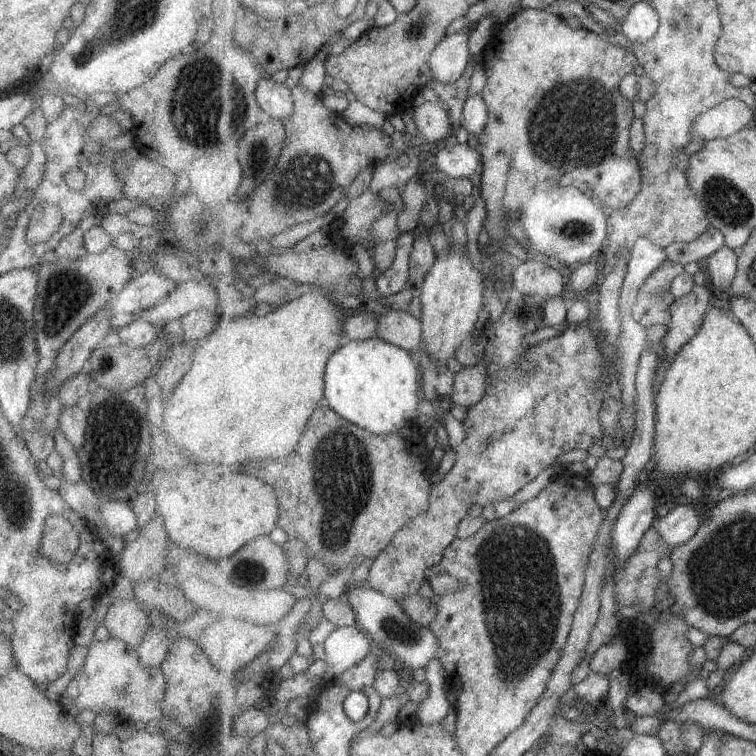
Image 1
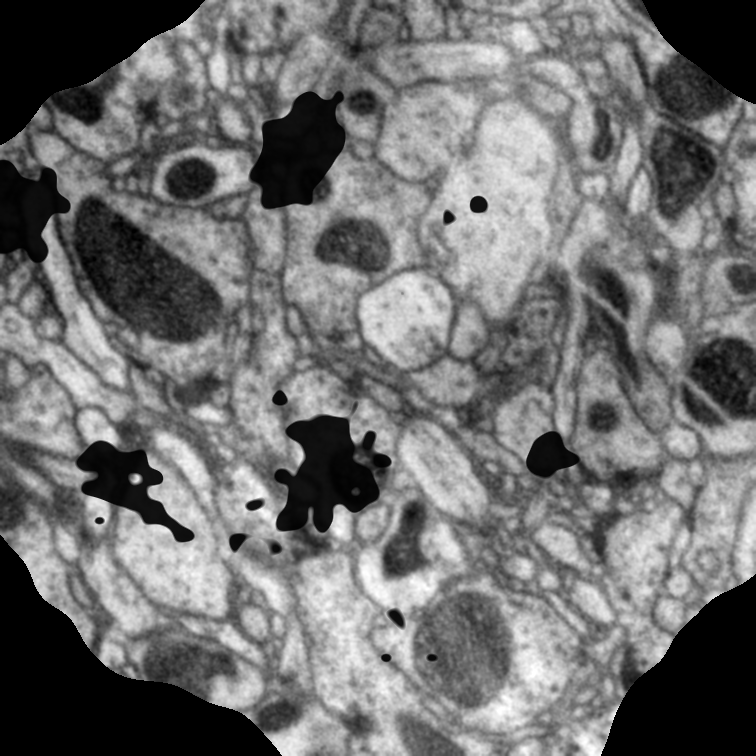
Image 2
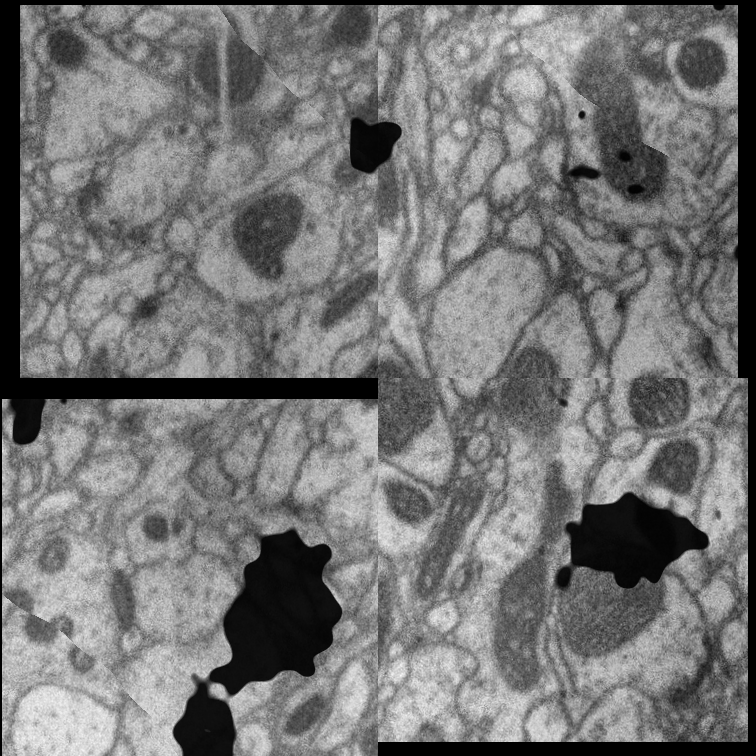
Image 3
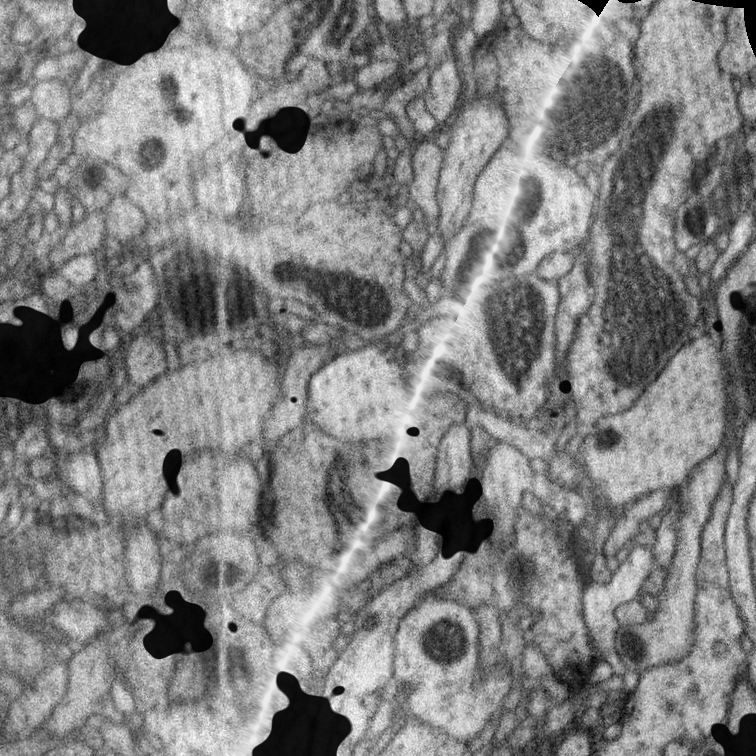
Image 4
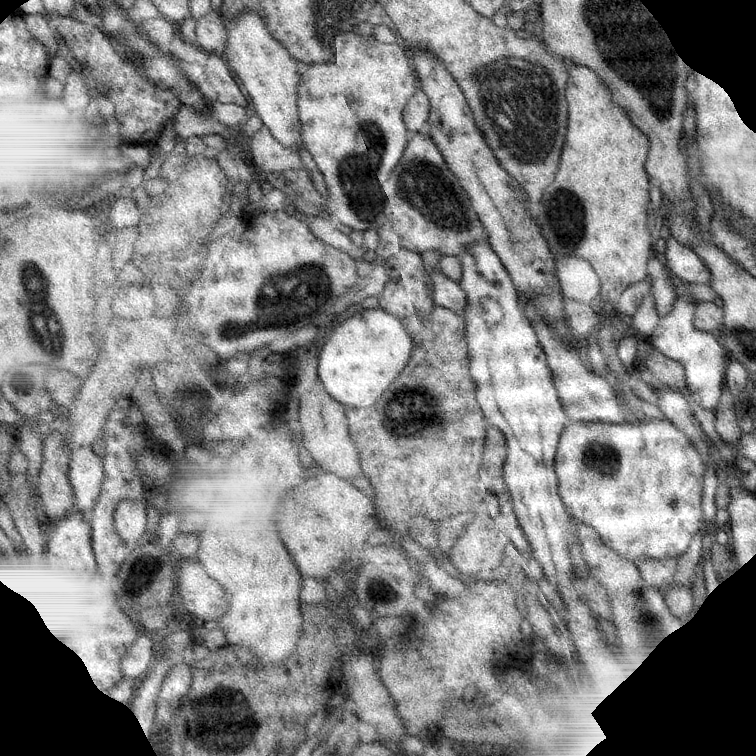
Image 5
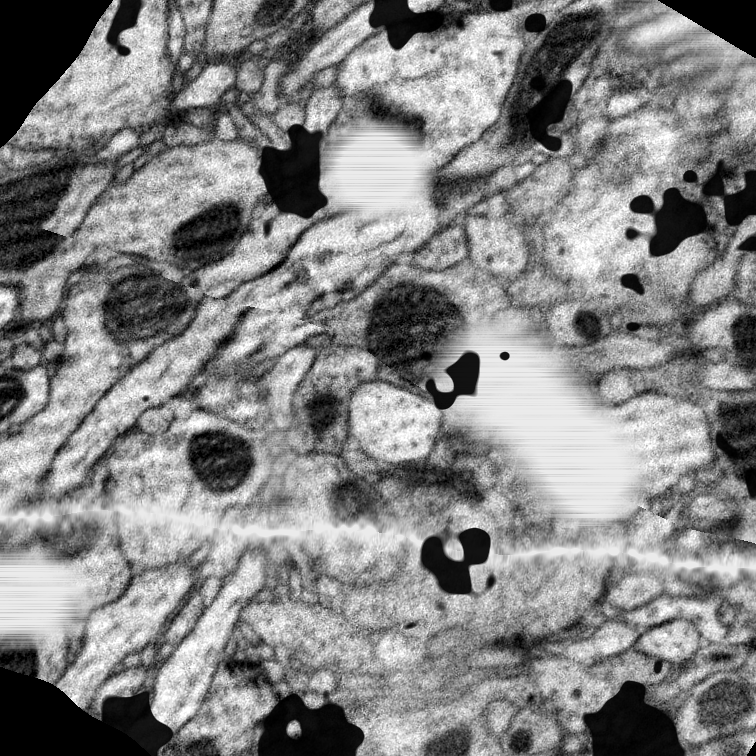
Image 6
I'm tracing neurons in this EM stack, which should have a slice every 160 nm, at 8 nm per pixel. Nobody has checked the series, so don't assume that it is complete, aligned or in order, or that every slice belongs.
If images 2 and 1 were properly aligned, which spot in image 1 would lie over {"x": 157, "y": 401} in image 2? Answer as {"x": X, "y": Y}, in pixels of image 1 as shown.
{"x": 602, "y": 515}

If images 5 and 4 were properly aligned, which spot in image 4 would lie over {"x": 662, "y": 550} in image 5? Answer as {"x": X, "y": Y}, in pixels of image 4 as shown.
{"x": 438, "y": 747}

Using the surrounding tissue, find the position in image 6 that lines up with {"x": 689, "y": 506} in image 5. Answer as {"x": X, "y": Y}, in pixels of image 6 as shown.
{"x": 440, "y": 34}

